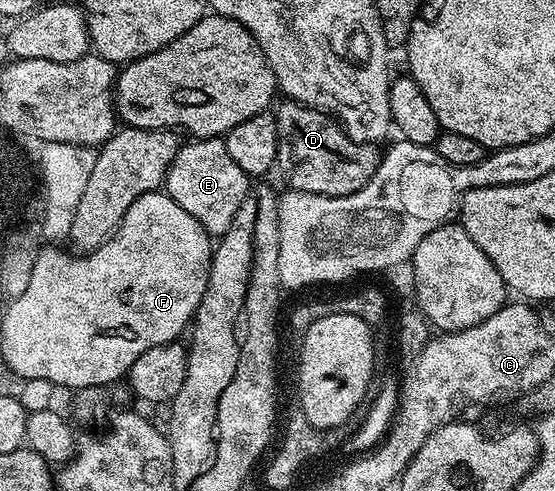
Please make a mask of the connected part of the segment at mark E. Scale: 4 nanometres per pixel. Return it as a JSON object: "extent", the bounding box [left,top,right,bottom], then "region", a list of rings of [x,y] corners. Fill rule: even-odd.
{"extent":[164,138,252,238],"region":[[[194,138],[189,142],[191,144],[183,143],[179,147],[166,175],[164,191],[176,206],[184,206],[184,210],[188,210],[211,237],[220,238],[228,226],[232,226],[232,218],[236,218],[240,202],[244,202],[250,192],[252,180],[240,166],[236,166],[232,154],[228,154],[225,139]]]}

